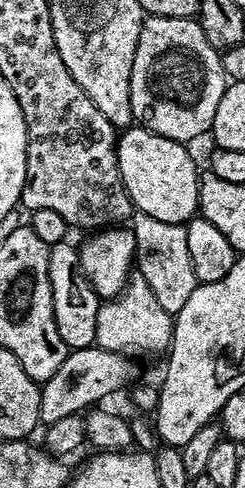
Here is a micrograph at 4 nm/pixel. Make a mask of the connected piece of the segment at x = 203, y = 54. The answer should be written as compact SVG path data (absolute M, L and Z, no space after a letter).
M151 16L142 19L141 33L139 34L139 42L135 46L135 62L131 66L131 110L133 111L133 119L138 125L147 130L151 130L155 134L159 134L163 138L171 138L172 140L180 140L182 142L190 142L196 136L201 136L210 131L215 118L215 109L219 107L219 98L223 98L227 77L223 66L221 65L221 52L211 46L211 42L207 42L207 34L203 34L200 23L196 19L188 20L187 18L159 18Z

